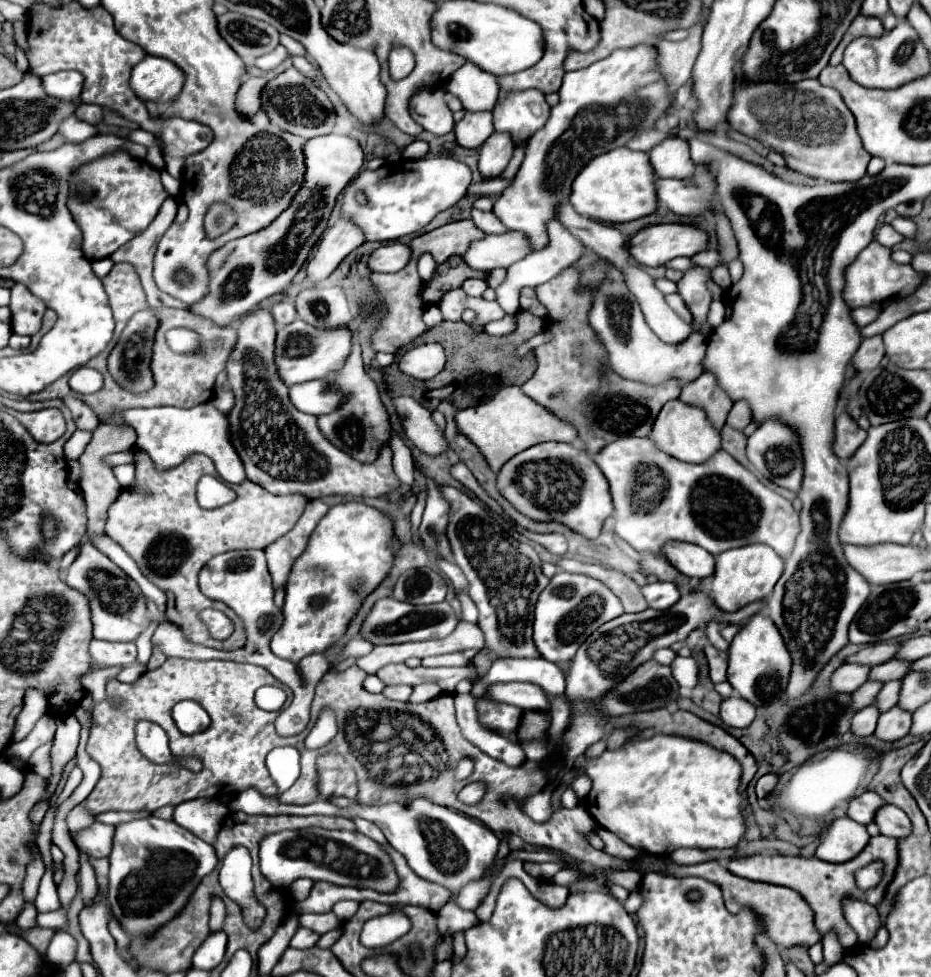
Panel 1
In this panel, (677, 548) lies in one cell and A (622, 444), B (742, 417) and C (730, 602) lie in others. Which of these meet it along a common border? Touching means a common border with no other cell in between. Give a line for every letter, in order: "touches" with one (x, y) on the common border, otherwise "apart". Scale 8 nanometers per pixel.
A: touches (687, 542)
B: apart
C: touches (714, 569)

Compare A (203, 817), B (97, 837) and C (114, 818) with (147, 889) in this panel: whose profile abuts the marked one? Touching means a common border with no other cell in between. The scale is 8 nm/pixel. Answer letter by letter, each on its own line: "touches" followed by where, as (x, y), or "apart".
A: touches (191, 832)
B: touches (112, 842)
C: touches (133, 819)

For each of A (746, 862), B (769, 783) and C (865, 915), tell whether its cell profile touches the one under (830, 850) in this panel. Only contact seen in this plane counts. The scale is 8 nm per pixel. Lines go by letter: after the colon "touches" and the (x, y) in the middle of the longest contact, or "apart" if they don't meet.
A: touches (843, 861)
B: apart
C: apart

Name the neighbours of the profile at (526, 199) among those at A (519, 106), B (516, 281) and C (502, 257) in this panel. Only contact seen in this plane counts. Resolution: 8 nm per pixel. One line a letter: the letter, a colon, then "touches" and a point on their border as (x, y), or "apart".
A: touches (540, 127)
B: touches (546, 233)
C: touches (524, 234)

